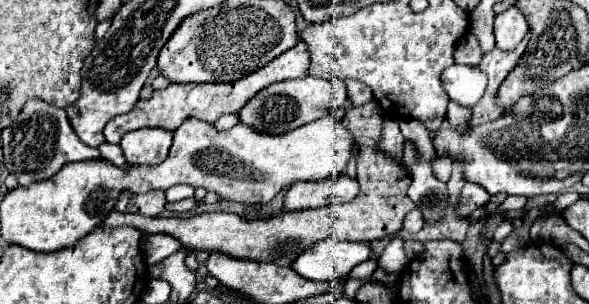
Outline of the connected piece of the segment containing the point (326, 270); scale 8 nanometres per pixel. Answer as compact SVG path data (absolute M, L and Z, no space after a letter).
M324 238L304 250L296 260L292 270L314 282L334 282L348 276L350 270L370 258L370 246L360 242L340 242L338 238Z

